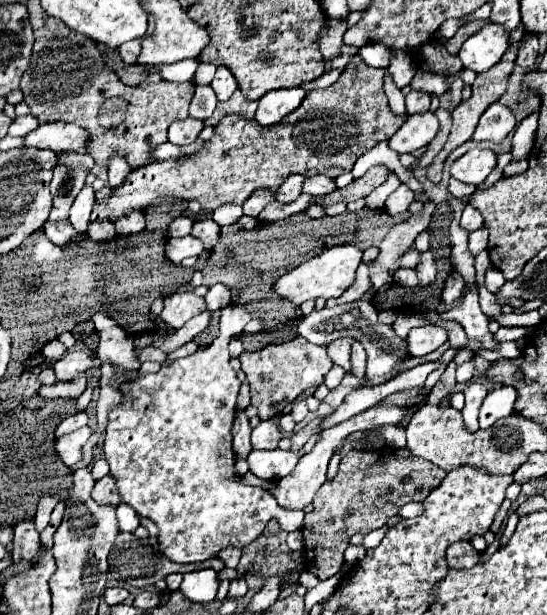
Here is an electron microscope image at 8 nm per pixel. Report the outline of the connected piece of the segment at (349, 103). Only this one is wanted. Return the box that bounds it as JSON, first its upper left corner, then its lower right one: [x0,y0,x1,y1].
[91,56,407,222]

